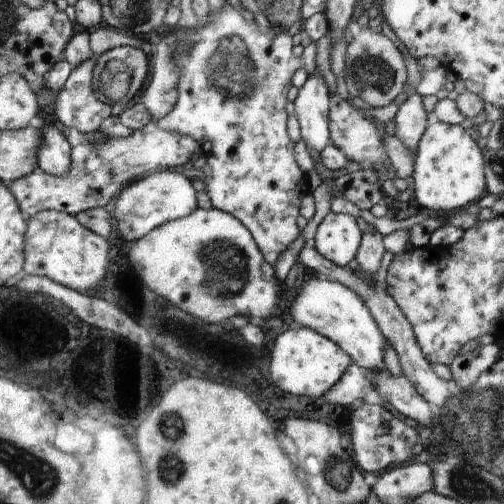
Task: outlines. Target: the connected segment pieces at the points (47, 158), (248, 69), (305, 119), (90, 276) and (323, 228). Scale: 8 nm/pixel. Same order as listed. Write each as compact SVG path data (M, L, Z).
M54 125L42 131L42 148L38 150L38 166L51 175L66 175L71 166L71 147L64 134Z
M225 4L224 8L217 14L217 16L212 16L212 22L209 24L204 24L203 28L190 29L180 29L179 34L181 41L183 42L183 47L185 52L180 58L180 66L183 68L183 76L179 80L179 98L178 105L174 110L170 111L162 120L158 122L160 128L164 128L168 131L174 131L180 133L184 136L189 136L196 139L201 145L208 140L212 144L211 150L205 154L206 163L201 167L201 171L205 176L205 190L208 194L212 203L212 208L220 209L221 211L230 213L235 216L248 230L251 232L252 238L256 241L264 258L270 262L270 264L276 264L278 256L282 254L282 250L286 250L298 236L300 236L300 230L298 230L298 224L296 223L296 218L298 218L300 210L300 202L306 194L312 194L310 191L310 185L306 174L300 170L296 160L294 160L294 143L290 144L290 138L288 135L290 132L286 132L286 90L290 86L290 78L292 74L298 70L298 68L304 66L301 57L292 56L292 38L288 34L284 34L284 30L277 26L271 26L265 34L262 34L256 26L255 21L248 22L243 17L242 14L230 6L230 4Z
M315 70L298 89L294 101L294 116L300 124L299 137L320 154L331 144L330 104L331 98L328 98L324 77Z
M40 211L27 220L25 274L44 276L79 293L98 284L108 266L108 242L75 216L64 211Z
M330 211L319 224L311 242L315 249L339 267L357 255L363 234L352 216Z

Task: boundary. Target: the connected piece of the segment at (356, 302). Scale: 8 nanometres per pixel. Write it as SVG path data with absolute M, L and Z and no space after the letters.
M320 278L303 282L292 302L290 316L299 325L314 329L328 340L335 341L368 374L383 370L384 346L388 340L378 329L362 299L346 285Z

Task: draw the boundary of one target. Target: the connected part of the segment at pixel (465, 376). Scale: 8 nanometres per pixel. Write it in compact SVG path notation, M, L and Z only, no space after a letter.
M497 342L484 346L473 345L456 356L450 364L452 379L463 390L469 389L478 381L479 374L487 371L500 358L502 350Z

